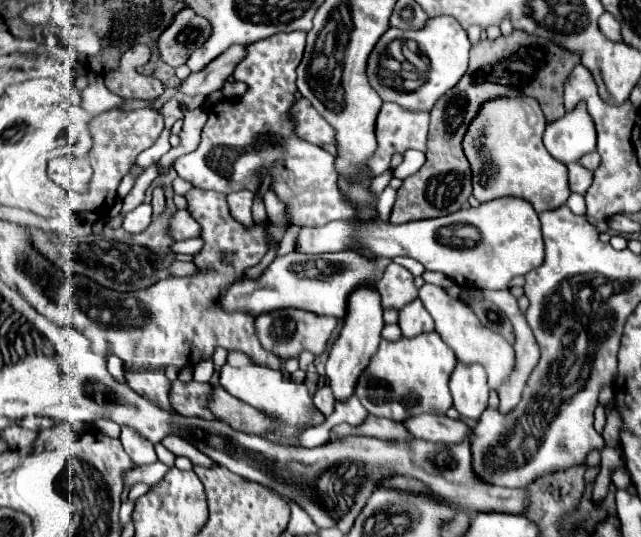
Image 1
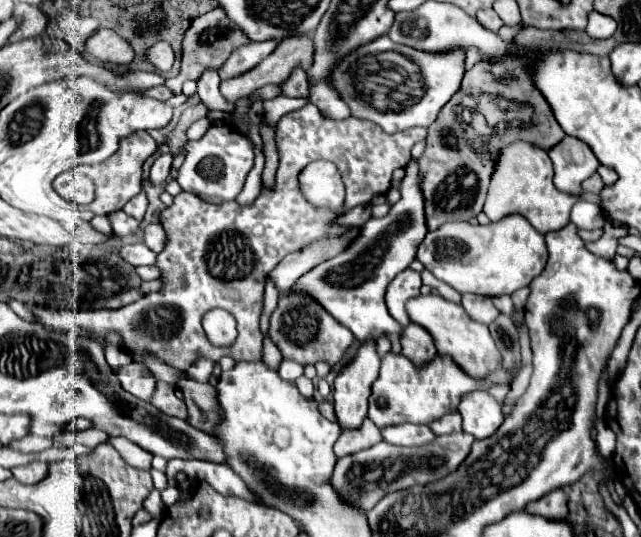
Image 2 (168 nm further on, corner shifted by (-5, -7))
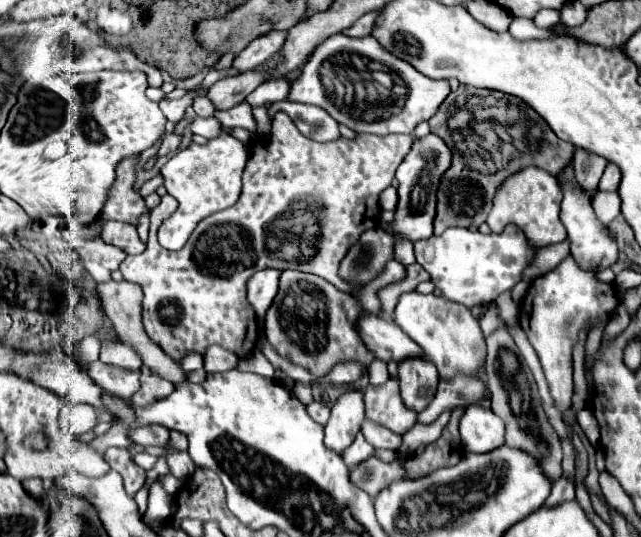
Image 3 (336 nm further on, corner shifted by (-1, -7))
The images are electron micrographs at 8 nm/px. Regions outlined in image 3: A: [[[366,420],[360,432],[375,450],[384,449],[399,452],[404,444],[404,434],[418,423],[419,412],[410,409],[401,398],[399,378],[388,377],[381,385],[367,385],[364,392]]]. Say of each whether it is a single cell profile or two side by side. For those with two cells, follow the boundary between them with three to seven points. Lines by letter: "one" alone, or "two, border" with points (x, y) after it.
A: two, border (366, 420), (373, 420), (403, 435)

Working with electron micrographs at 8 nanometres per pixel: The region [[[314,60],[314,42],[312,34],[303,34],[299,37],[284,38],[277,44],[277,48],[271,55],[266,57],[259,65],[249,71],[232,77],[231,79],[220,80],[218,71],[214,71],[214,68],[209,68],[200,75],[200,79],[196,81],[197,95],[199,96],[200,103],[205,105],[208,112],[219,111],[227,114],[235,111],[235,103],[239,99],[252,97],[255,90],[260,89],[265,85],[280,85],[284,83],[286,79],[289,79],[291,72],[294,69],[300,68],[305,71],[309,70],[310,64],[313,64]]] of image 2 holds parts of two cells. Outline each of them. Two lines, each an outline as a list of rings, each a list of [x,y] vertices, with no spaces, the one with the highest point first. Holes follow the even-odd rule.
[[[303,34],[299,37],[284,38],[277,44],[277,48],[271,55],[266,57],[259,65],[249,71],[232,77],[231,79],[220,80],[220,92],[223,98],[229,102],[236,103],[239,99],[252,97],[255,90],[265,85],[280,85],[289,79],[294,69],[300,68],[309,70],[310,64],[314,60],[314,42],[312,34]]]
[[[209,68],[200,75],[200,79],[196,81],[197,95],[200,103],[205,105],[208,112],[219,111],[227,114],[235,111],[235,103],[229,102],[223,98],[220,92],[220,76],[214,68]]]

